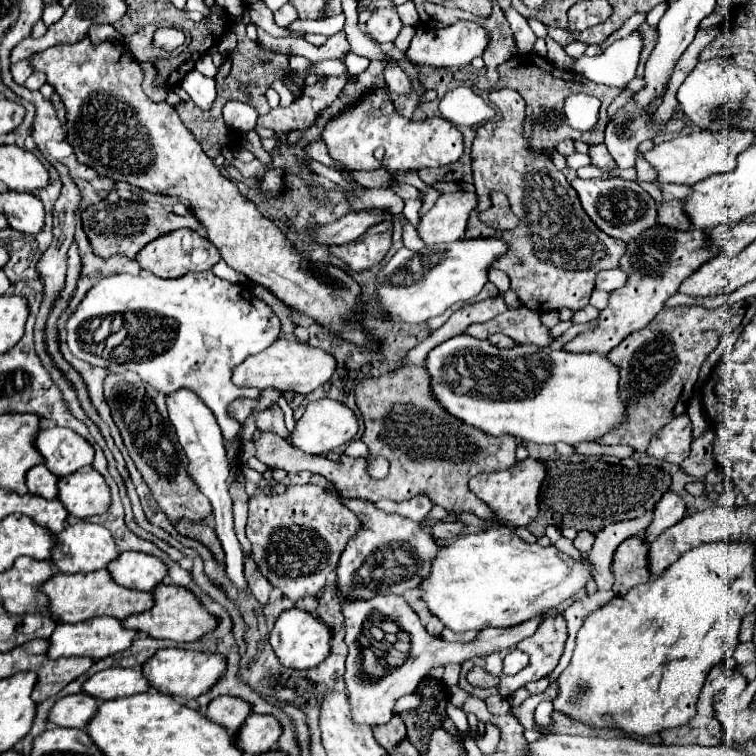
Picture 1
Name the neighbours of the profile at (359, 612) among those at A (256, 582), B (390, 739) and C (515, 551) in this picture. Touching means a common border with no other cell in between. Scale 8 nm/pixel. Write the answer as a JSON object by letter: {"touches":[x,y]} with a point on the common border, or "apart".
{"A":"apart","B":{"touches":[384,723]},"C":{"touches":[509,626]}}

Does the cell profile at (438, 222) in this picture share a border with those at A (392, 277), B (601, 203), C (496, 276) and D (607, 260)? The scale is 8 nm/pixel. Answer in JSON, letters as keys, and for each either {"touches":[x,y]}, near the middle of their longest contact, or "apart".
{"A":{"touches":[445,242]},"B":"apart","C":"apart","D":{"touches":[471,213]}}

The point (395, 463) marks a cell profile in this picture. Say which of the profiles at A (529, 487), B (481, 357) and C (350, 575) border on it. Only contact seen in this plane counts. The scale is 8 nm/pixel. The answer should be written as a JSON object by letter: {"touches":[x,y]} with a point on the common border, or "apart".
{"A":{"touches":[475,494]},"B":{"touches":[456,415]},"C":{"touches":[358,498]}}

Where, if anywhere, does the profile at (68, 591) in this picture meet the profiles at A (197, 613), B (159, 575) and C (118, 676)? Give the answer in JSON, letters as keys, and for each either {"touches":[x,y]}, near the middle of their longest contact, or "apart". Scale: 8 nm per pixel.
{"A":{"touches":[143,610]},"B":{"touches":[124,585]},"C":"apart"}

